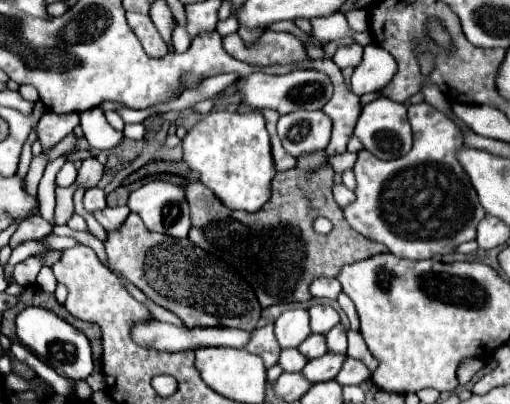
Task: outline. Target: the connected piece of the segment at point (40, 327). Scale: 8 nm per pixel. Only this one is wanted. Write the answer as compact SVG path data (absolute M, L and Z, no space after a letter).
M26 307L16 315L16 333L22 345L34 351L46 365L50 365L56 373L64 373L68 379L86 379L92 373L92 353L86 335L74 329L70 323L60 319L54 311L44 307Z

